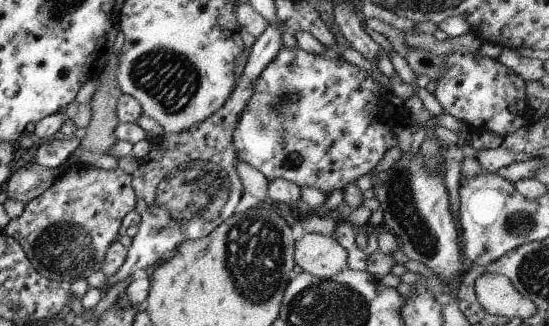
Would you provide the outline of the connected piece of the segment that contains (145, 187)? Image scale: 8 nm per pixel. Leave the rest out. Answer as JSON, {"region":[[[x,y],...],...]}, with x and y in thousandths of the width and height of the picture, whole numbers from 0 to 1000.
{"region":[[[488,77],[464,117],[437,233],[397,337],[339,405],[297,408],[270,426],[273,469],[251,491],[251,509],[237,537],[246,647],[255,666],[251,702],[239,730],[222,816],[211,840],[193,850],[199,880],[239,840],[260,840],[271,816],[281,822],[313,782],[332,739],[373,727],[404,681],[412,620],[434,620],[434,595],[443,589],[428,525],[434,485],[421,417],[434,353],[459,294],[464,242],[514,147],[508,104],[503,80]]]}

